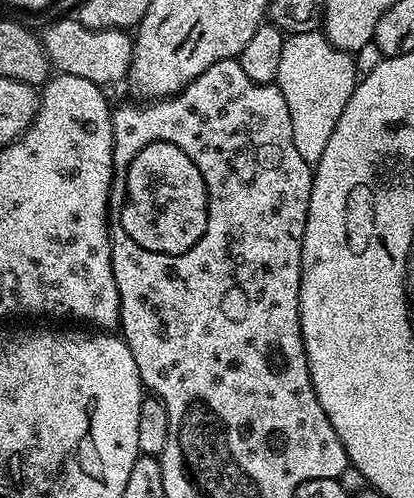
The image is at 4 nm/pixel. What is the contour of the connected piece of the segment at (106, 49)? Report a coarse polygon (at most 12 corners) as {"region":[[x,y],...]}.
{"region":[[65,16],[43,27],[49,63],[95,86],[123,83],[127,30]]}

